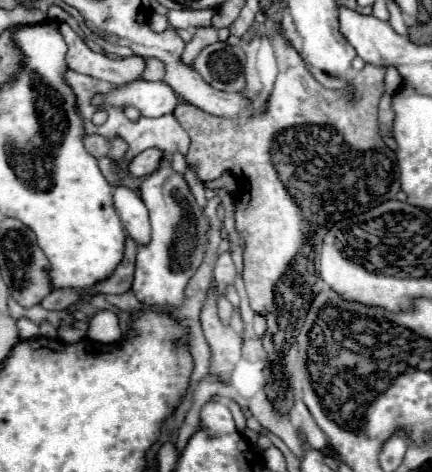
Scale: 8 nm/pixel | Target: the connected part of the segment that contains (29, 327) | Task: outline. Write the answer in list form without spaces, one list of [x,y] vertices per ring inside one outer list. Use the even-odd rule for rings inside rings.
[[[20,318],[18,320],[18,332],[24,340],[30,340],[30,338],[36,338],[40,332],[38,332],[38,324],[28,320],[28,318]]]

